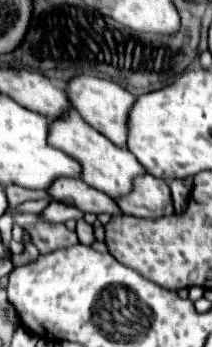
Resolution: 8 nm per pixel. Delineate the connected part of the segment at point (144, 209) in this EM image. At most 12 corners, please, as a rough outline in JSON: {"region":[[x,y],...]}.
{"region":[[136,176],[114,202],[124,214],[162,218],[174,212],[168,184]]}

